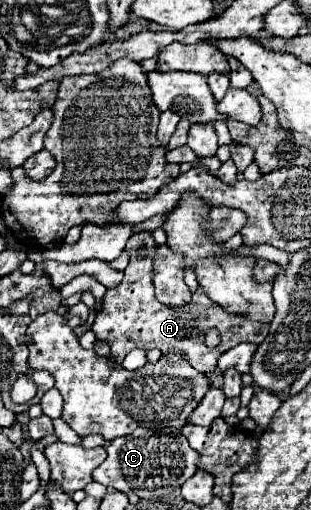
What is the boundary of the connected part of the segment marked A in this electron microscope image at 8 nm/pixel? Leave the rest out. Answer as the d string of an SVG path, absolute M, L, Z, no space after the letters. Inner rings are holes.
M141 231L131 235L129 241L135 239L137 245L127 245L125 251L129 253L129 265L125 269L125 277L123 281L113 287L107 289L103 301L101 301L101 311L95 315L95 321L91 325L91 331L97 335L99 341L107 343L111 347L111 365L121 365L125 355L131 349L143 349L143 351L151 351L151 349L159 349L161 353L167 351L183 351L183 357L201 373L211 373L217 369L217 359L221 357L221 353L229 351L231 347L239 345L239 343L263 343L263 339L269 333L269 325L261 323L261 321L253 321L245 315L237 315L237 313L227 313L221 305L213 303L203 289L199 287L193 293L193 301L191 307L169 307L157 301L155 297L155 289L153 289L153 259L157 253L157 245L147 245L147 257L137 257L137 247L145 245ZM209 329L217 329L221 335L221 343L217 347L207 347L205 345L205 333Z

